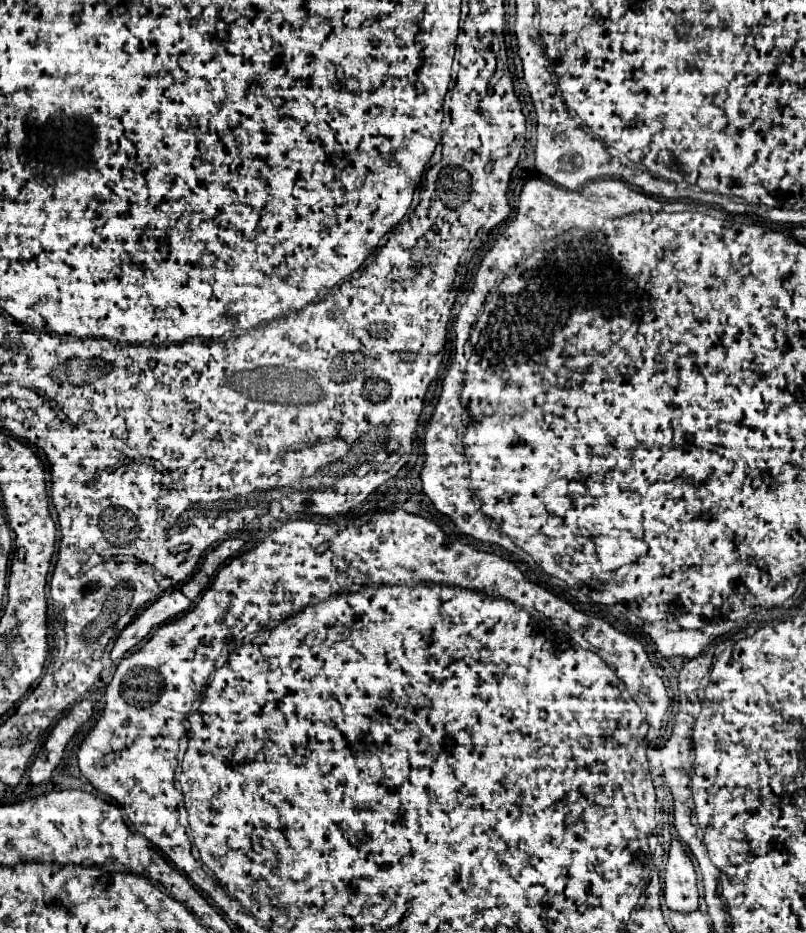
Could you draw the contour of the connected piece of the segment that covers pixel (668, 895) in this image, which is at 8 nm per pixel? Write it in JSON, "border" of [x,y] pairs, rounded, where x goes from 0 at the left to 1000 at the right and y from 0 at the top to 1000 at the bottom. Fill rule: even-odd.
{"border":[[[834,900],[824,930],[824,965],[831,975],[856,977],[866,973],[866,941],[844,900]]]}

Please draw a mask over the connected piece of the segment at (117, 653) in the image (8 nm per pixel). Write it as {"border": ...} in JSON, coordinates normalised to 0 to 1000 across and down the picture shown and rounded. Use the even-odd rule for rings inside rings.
{"border":[[[221,630],[199,639],[161,671],[156,671],[149,677],[149,682],[144,684],[144,690],[139,695],[139,710],[146,710],[159,697],[164,697],[171,688],[176,688],[194,671],[231,656],[233,650],[236,650],[236,643]]]}

